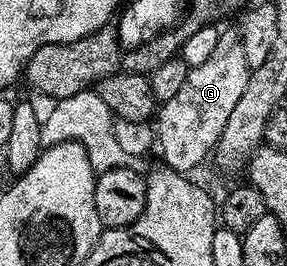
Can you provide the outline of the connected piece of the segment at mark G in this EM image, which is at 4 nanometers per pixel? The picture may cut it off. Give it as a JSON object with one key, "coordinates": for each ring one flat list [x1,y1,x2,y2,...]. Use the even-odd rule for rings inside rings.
{"coordinates":[[221,28,211,55,203,63,191,66,186,83,182,83,181,89,159,106,154,128,158,153,160,149,167,168,188,175,191,169,198,168,207,157,209,160,213,156,222,127,226,127,238,98,242,91,246,91,249,72,239,28]]}

